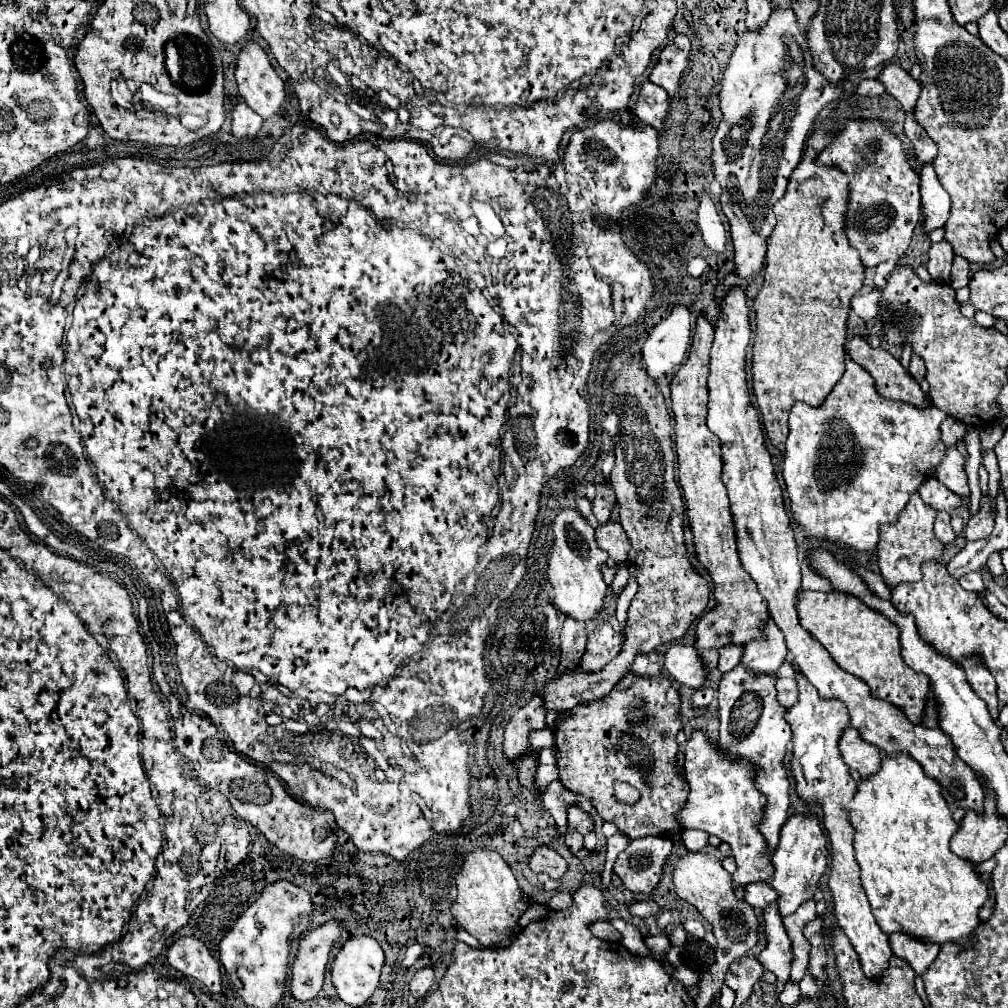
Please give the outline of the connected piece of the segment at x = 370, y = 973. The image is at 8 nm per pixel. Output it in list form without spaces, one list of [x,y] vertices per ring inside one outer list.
[[[352,936],[336,954],[332,964],[332,982],[338,996],[350,1006],[364,1006],[378,988],[380,972],[384,968],[384,950],[370,936]]]

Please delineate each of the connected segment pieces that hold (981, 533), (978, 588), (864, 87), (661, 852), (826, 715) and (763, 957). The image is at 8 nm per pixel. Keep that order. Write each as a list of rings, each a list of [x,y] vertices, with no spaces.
[[[980,468],[980,486],[982,486],[982,500],[980,500],[980,508],[978,512],[968,520],[966,528],[964,528],[964,538],[966,540],[980,540],[986,538],[992,530],[994,530],[994,518],[996,512],[992,510],[990,504],[990,488],[988,488],[988,472],[984,468]]]
[[[970,572],[970,574],[962,576],[958,582],[960,582],[966,590],[972,590],[972,592],[976,592],[976,594],[984,594],[984,592],[986,592],[980,572]]]
[[[862,80],[856,88],[858,96],[882,96],[886,92],[884,84],[878,80]]]
[[[646,836],[632,840],[626,850],[618,854],[613,872],[620,876],[624,886],[636,894],[652,894],[660,884],[662,868],[672,852],[672,840],[660,836]]]
[[[796,676],[798,688],[800,688],[800,700],[796,706],[792,706],[786,714],[786,720],[792,728],[792,772],[796,778],[798,794],[802,800],[818,798],[822,814],[824,814],[824,826],[830,834],[830,890],[834,898],[834,914],[838,920],[838,926],[844,930],[844,934],[850,938],[854,950],[860,956],[862,972],[868,978],[880,980],[884,972],[890,966],[892,948],[890,938],[874,924],[874,916],[870,912],[870,904],[866,900],[866,894],[862,892],[860,876],[858,876],[858,862],[854,860],[854,826],[850,824],[850,818],[846,816],[846,806],[854,798],[854,792],[858,790],[858,784],[848,772],[848,766],[842,760],[842,754],[838,752],[838,740],[842,738],[842,732],[850,724],[848,710],[840,700],[824,700],[818,696],[814,686],[806,680],[806,676]]]
[[[770,904],[764,910],[764,928],[766,928],[766,938],[768,946],[760,952],[758,960],[764,966],[764,970],[770,970],[778,976],[776,984],[776,994],[782,992],[782,984],[790,976],[790,964],[792,964],[792,954],[790,954],[790,940],[786,936],[786,930],[782,926],[782,918],[778,912],[776,904]]]

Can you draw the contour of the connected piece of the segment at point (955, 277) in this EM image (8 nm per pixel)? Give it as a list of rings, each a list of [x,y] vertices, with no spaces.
[[[954,256],[954,266],[952,266],[952,288],[964,288],[970,282],[970,262],[966,258]]]

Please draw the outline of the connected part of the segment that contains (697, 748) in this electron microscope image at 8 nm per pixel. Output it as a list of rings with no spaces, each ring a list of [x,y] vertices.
[[[702,730],[692,732],[686,742],[686,780],[690,786],[688,800],[678,812],[678,822],[684,828],[704,830],[728,842],[736,858],[738,870],[734,872],[734,884],[752,884],[760,880],[770,880],[772,862],[766,838],[762,836],[760,822],[766,810],[766,796],[754,788],[754,774],[758,768],[744,760],[742,756],[724,754],[718,742],[712,742]]]

